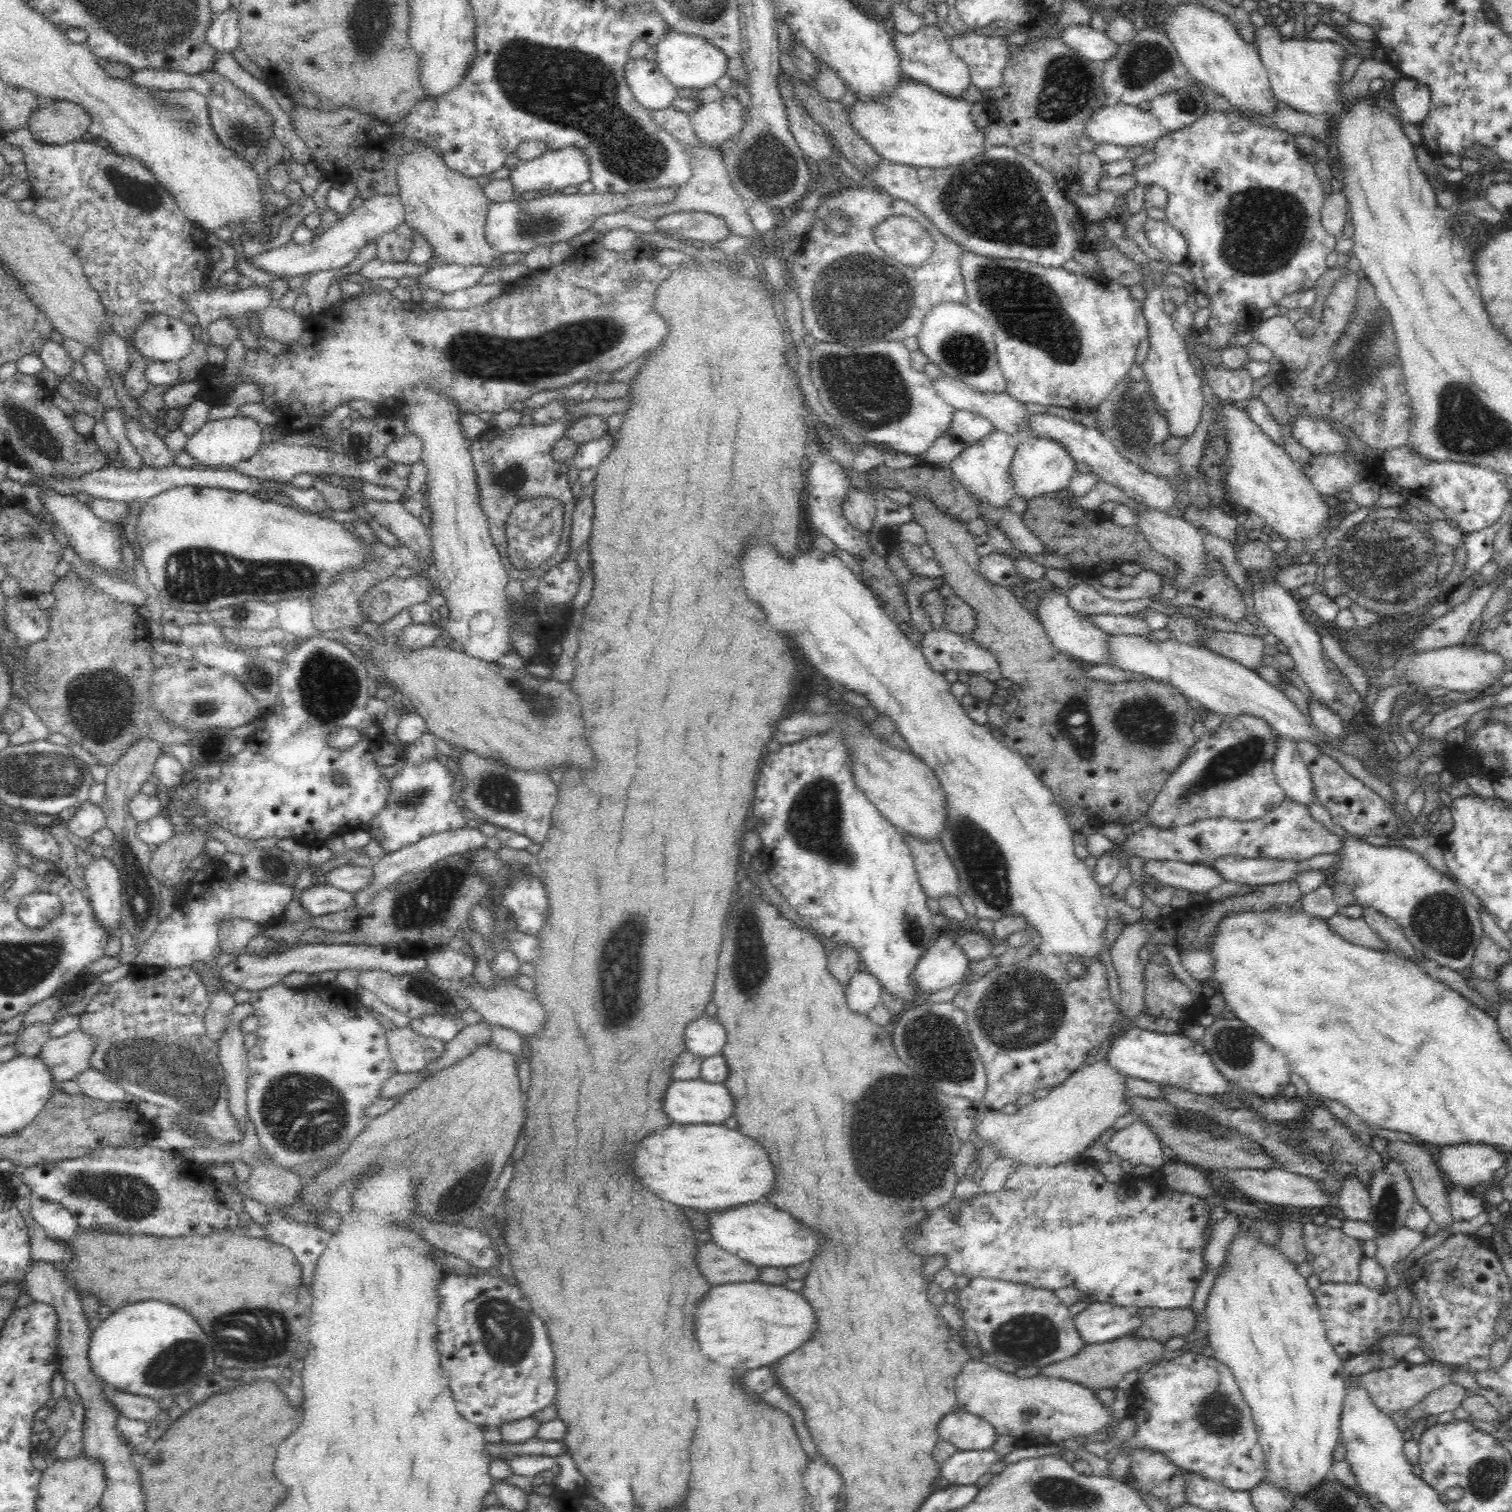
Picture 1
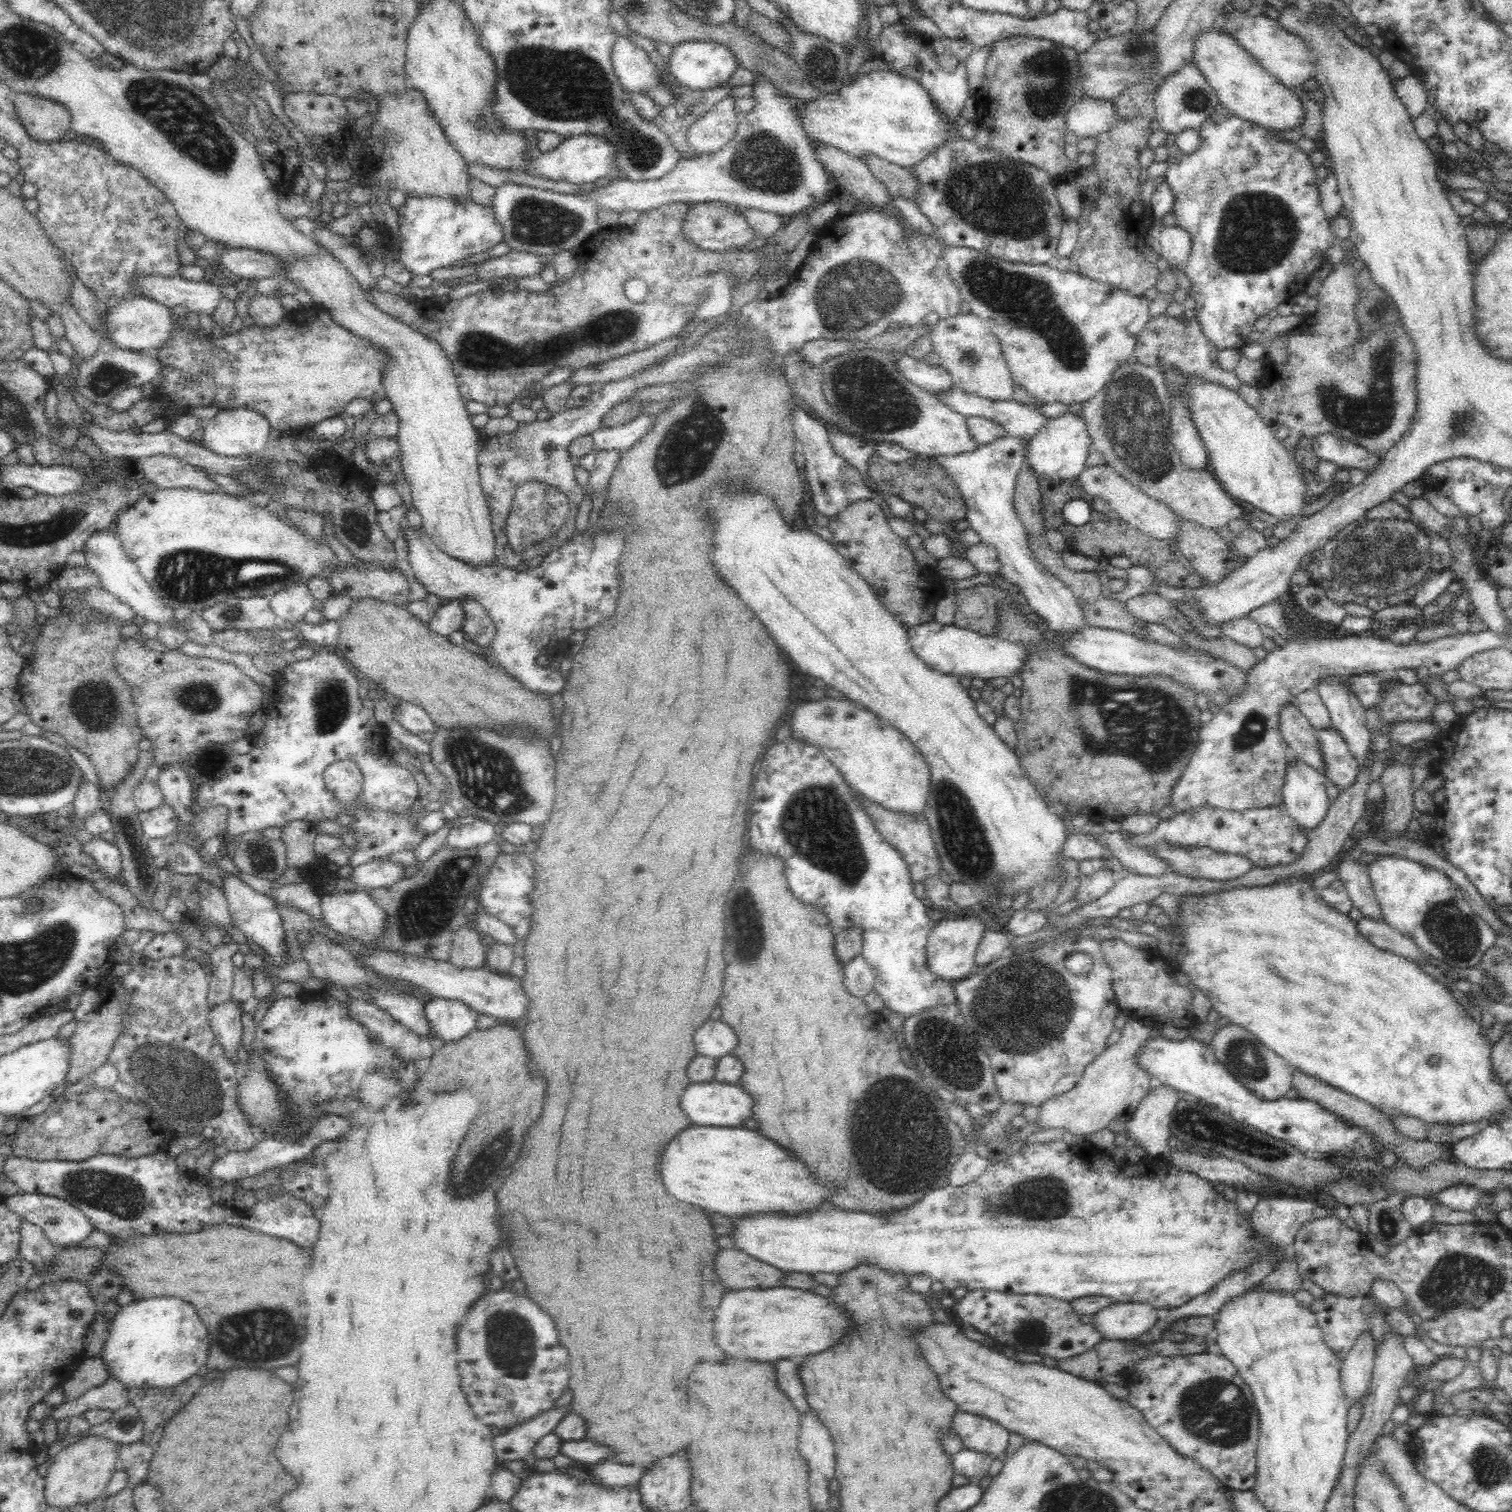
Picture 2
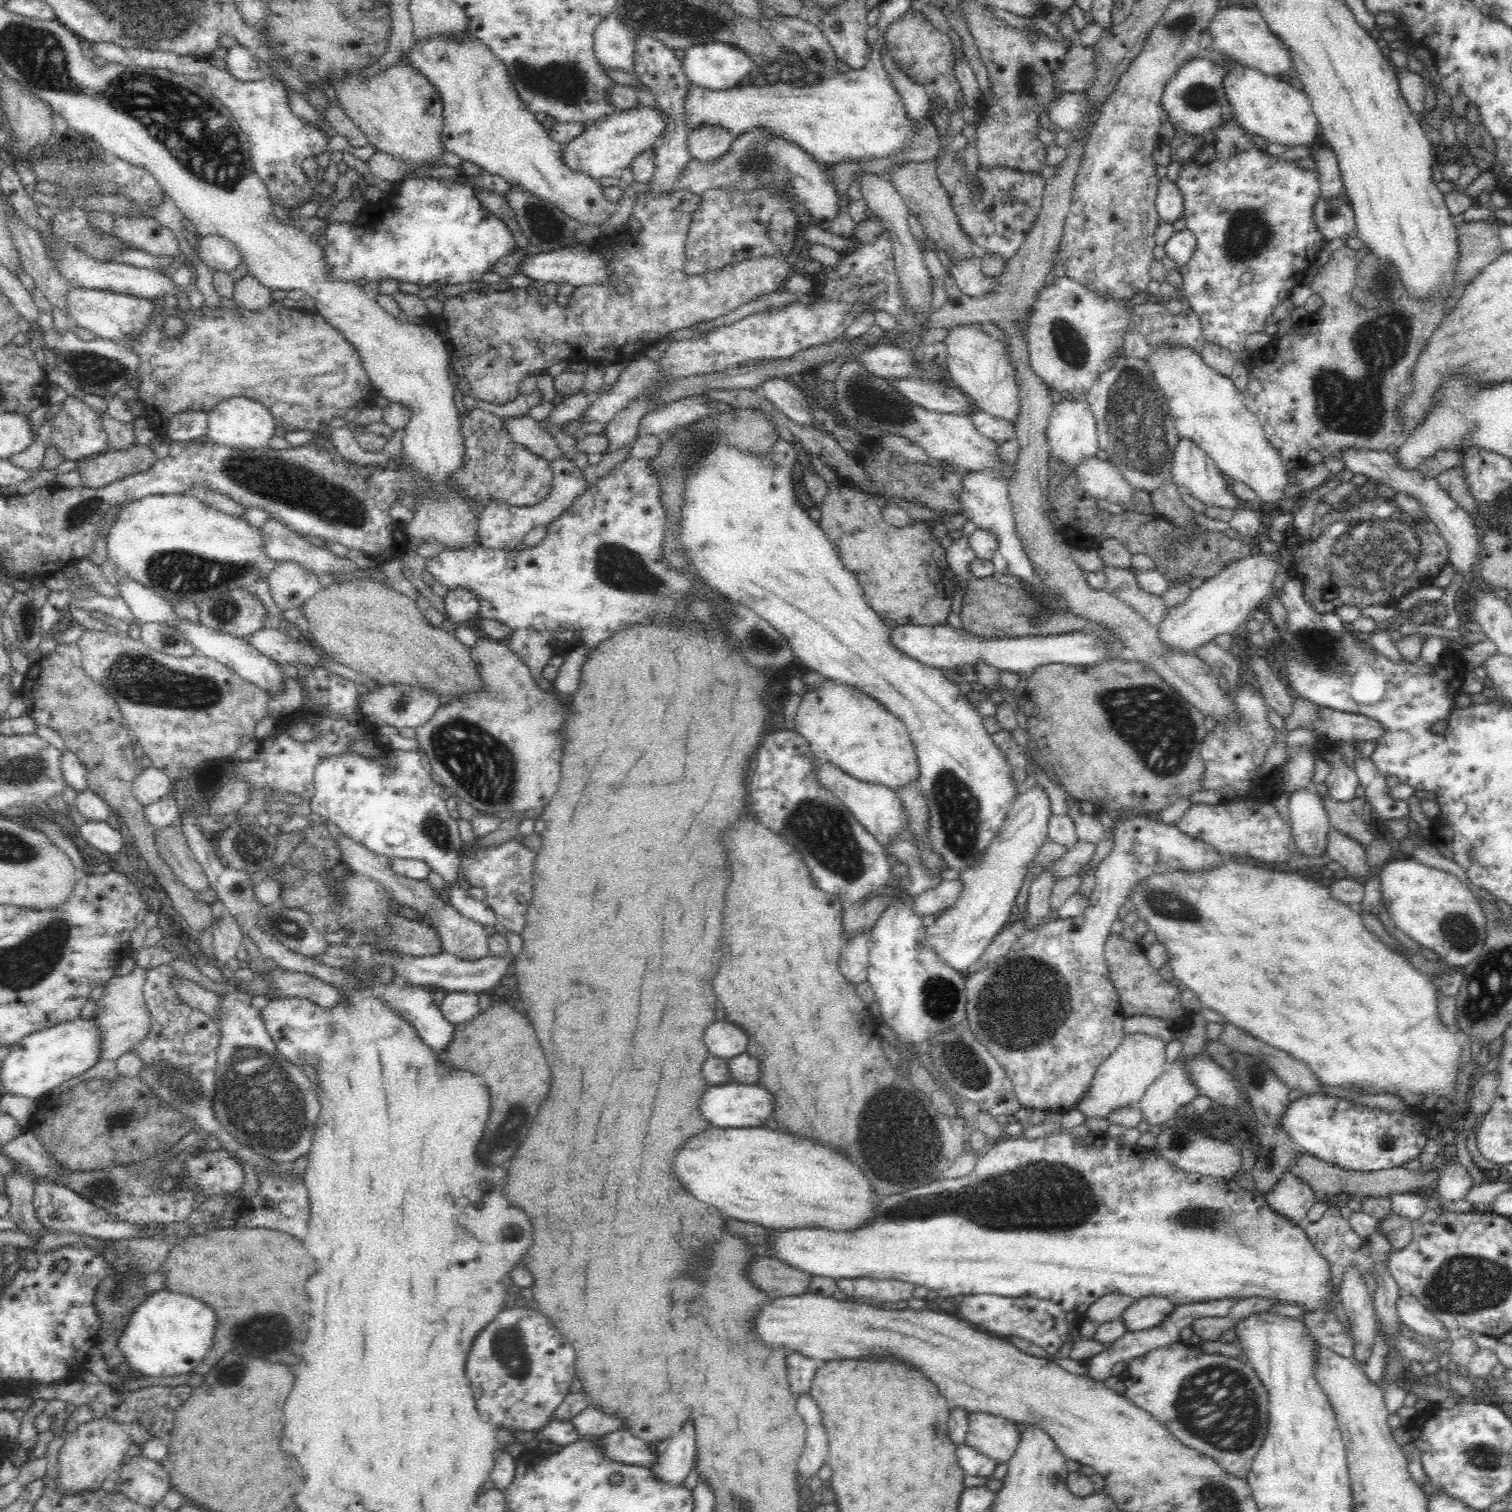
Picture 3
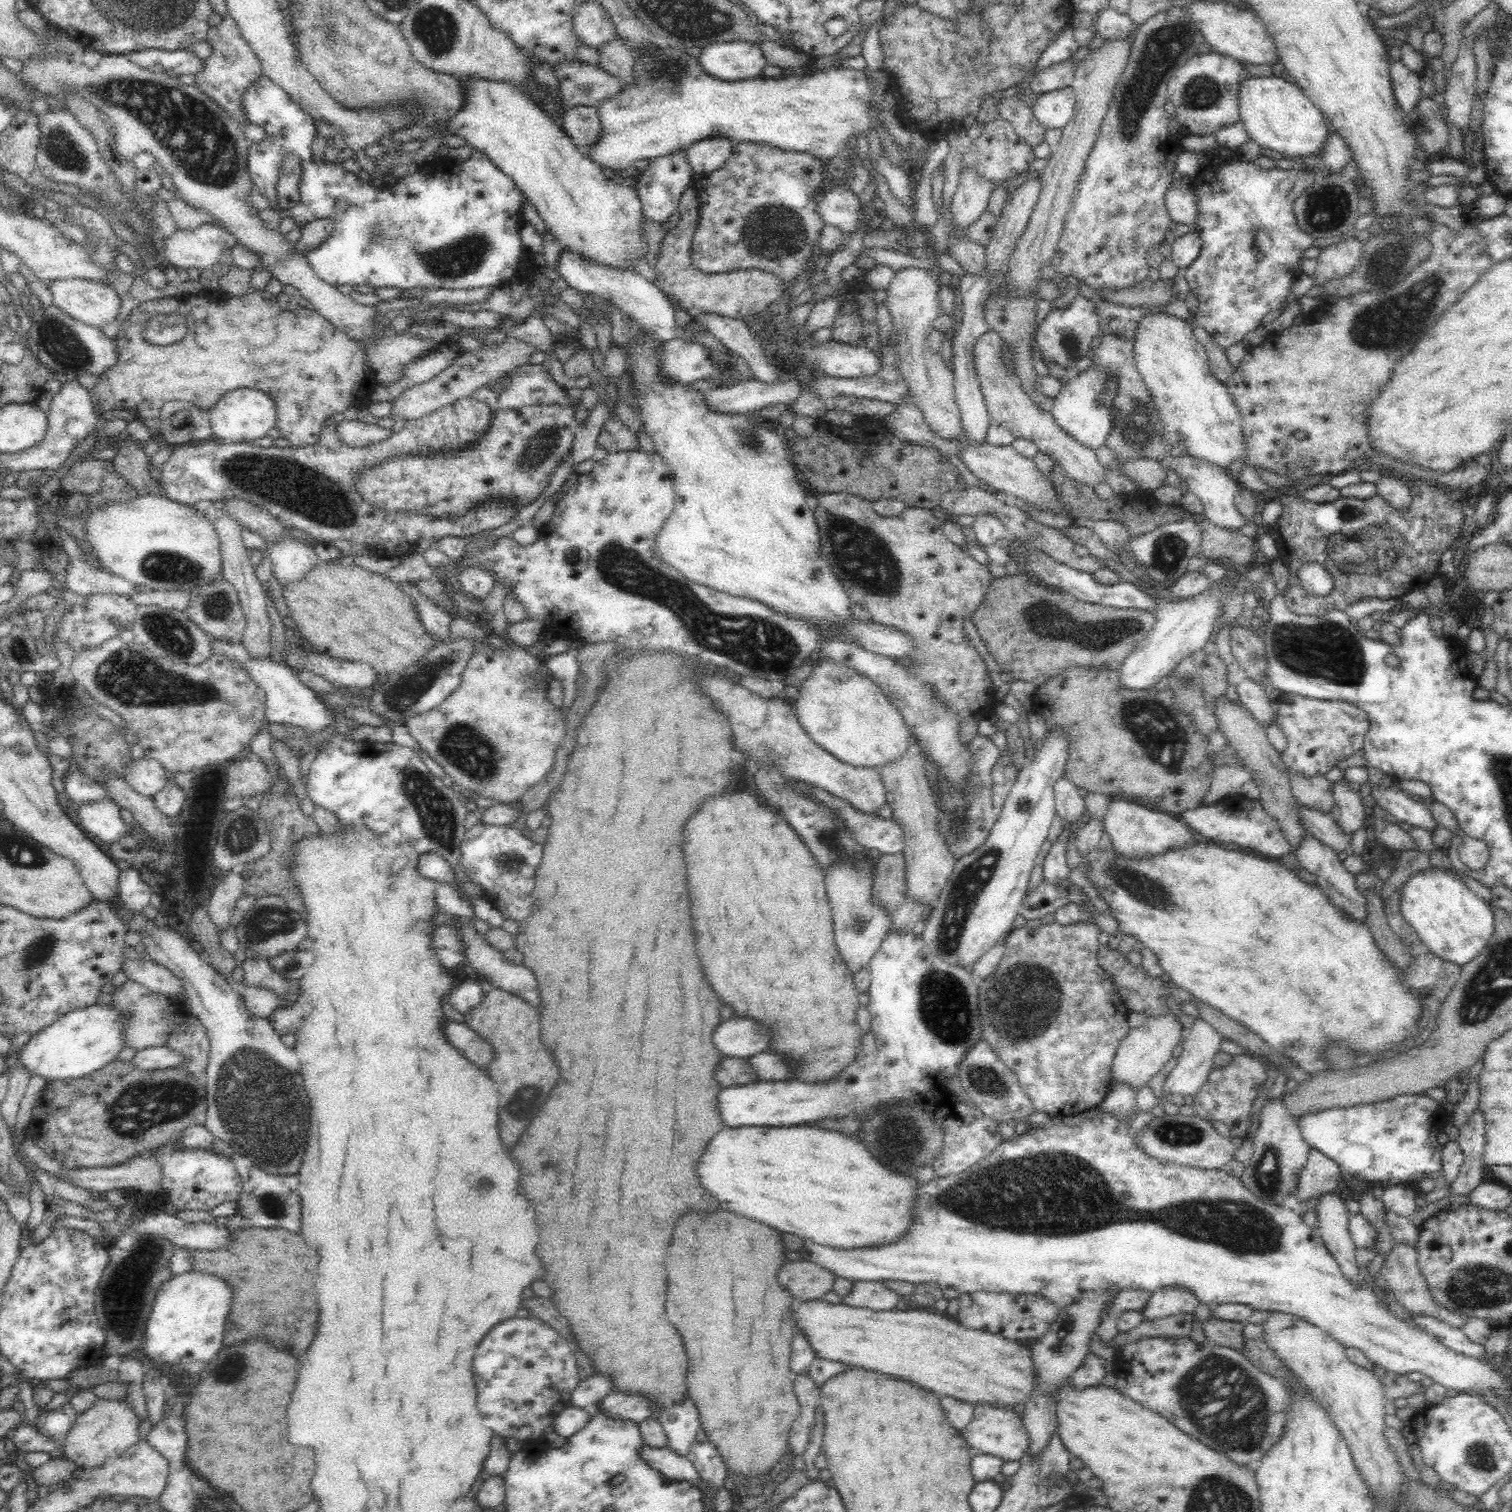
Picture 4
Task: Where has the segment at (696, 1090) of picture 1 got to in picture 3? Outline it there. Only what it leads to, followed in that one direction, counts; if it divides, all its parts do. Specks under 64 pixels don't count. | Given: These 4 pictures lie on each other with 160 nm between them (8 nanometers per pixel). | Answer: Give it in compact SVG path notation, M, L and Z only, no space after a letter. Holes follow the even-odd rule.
M726 1083L707 1086L706 1092L700 1094L698 1110L700 1116L706 1119L708 1124L718 1128L750 1128L761 1127L774 1110L774 1096L760 1085L749 1085L744 1083Z

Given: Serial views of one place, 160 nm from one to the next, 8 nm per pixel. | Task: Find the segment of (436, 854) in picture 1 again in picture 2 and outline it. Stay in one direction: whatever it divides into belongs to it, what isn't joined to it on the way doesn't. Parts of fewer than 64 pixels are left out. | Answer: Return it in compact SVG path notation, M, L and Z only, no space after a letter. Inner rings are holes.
M476 818L468 826L452 828L441 847L468 850L495 839L498 836L498 828L495 823Z

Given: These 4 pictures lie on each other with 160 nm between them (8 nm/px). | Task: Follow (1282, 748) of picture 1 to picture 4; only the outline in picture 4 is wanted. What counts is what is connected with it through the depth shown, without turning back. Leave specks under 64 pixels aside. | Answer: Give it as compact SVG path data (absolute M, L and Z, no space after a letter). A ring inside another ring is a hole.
M1307 831L1301 846L1298 849L1294 849L1293 853L1297 856L1301 868L1318 876L1317 886L1326 893L1332 904L1335 904L1346 916L1360 922L1365 922L1366 899L1364 899L1362 891L1356 887L1354 875L1346 871L1344 865L1342 865L1342 861L1338 859L1338 853L1336 851L1330 846L1322 844L1320 840L1316 839Z

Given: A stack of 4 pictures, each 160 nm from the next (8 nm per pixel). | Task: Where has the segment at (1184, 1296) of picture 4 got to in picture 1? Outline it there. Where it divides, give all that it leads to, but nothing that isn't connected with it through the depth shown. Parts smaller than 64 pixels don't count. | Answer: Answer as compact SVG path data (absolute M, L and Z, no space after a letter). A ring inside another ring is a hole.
M1092 1301L1088 1308L1074 1318L1074 1327L1085 1344L1102 1343L1124 1337L1138 1328L1142 1320L1134 1307Z

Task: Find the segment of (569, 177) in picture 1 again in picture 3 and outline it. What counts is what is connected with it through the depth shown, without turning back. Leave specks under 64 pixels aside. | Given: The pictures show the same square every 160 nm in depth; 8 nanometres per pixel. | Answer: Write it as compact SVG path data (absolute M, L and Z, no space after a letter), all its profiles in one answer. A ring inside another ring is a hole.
M640 104L637 109L616 111L613 115L586 126L577 137L563 146L562 161L570 171L586 173L597 181L604 177L614 177L630 183L632 158L638 152L655 146L662 132L664 132L664 114L660 109L652 109Z

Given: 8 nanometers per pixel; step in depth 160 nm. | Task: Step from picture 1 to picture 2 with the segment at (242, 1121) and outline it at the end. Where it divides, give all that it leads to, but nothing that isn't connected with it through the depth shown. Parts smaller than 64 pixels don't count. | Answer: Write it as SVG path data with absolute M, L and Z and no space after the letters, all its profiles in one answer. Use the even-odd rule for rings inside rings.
M232 1000L209 1009L209 1021L217 1041L234 1064L241 1061L240 1044L244 1032L241 1020L242 1010Z

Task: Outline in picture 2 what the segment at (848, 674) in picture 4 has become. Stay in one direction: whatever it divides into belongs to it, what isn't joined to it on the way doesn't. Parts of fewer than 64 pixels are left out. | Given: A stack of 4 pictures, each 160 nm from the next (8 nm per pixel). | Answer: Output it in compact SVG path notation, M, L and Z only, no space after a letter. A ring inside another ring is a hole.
M831 697L796 706L789 724L790 739L820 748L858 795L894 813L923 815L930 796L930 767L894 726L859 704Z

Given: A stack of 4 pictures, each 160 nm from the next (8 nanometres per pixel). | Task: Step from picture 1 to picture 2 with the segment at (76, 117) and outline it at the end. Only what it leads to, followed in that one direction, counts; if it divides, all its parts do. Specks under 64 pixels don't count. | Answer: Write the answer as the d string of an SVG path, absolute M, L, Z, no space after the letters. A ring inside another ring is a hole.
M17 93L14 104L20 122L36 141L59 141L71 131L70 111L55 100Z

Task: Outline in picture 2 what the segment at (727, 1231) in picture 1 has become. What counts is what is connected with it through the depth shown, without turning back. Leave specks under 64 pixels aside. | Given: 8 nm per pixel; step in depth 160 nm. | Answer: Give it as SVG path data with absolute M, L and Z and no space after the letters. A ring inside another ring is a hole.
M1066 1139L1046 1141L1023 1145L1019 1152L1010 1154L1008 1158L990 1165L978 1180L962 1187L946 1186L926 1194L920 1202L886 1214L866 1214L866 1212L842 1212L842 1210L828 1210L828 1212L802 1212L798 1216L784 1216L778 1213L759 1213L738 1217L732 1220L732 1241L734 1249L752 1256L763 1263L770 1264L781 1271L822 1273L830 1272L835 1275L854 1268L858 1262L877 1264L886 1272L899 1272L900 1274L927 1274L933 1281L939 1280L948 1290L958 1286L965 1286L967 1290L994 1290L1016 1294L1046 1294L1060 1300L1070 1302L1074 1298L1084 1296L1106 1296L1112 1302L1133 1302L1151 1304L1154 1308L1171 1309L1186 1304L1195 1296L1210 1290L1218 1280L1222 1280L1232 1270L1244 1270L1252 1265L1265 1248L1263 1242L1253 1240L1254 1231L1249 1228L1251 1216L1241 1216L1235 1202L1226 1202L1224 1194L1217 1194L1213 1184L1208 1180L1199 1178L1196 1174L1183 1171L1171 1162L1171 1159L1144 1156L1134 1156L1127 1160L1112 1161L1110 1151L1100 1151L1090 1142L1068 1142Z

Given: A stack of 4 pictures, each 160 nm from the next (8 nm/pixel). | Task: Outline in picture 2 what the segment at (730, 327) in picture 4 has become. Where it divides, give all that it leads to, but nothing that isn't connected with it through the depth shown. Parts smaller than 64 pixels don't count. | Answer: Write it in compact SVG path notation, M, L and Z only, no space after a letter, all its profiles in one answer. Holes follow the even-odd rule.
M796 405L791 415L793 430L799 440L799 449L804 455L808 499L814 502L816 512L826 516L832 523L850 504L863 498L880 498L876 496L874 486L861 472L832 449L828 441L828 426L820 418L811 418Z

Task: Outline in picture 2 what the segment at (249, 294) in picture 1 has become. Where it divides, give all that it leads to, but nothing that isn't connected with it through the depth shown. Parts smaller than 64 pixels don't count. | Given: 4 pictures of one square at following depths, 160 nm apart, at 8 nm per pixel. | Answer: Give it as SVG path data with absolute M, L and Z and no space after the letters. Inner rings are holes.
M146 276L138 278L136 287L148 299L153 299L169 309L173 306L185 307L187 311L211 315L224 298L220 285L208 282L192 282L182 278L162 278Z

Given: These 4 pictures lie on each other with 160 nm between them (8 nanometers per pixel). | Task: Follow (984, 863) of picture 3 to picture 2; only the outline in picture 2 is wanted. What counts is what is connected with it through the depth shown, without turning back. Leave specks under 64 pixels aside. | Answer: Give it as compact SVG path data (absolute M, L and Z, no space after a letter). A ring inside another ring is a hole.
M967 911L963 918L937 921L928 935L926 945L926 967L930 973L952 983L964 979L976 965L976 950L984 931L984 922L978 915L971 916Z

